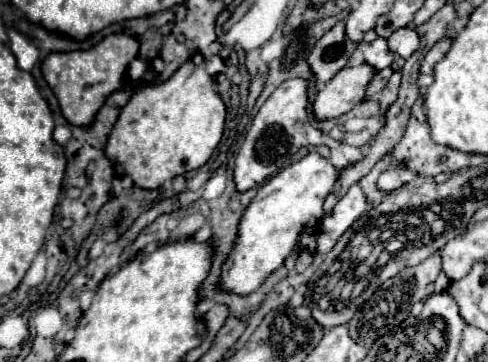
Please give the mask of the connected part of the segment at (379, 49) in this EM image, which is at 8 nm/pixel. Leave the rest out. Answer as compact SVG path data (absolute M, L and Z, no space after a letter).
M378 37L372 43L362 43L360 49L364 51L366 63L370 63L376 71L382 71L394 63L394 53L388 49L388 41L384 37Z

